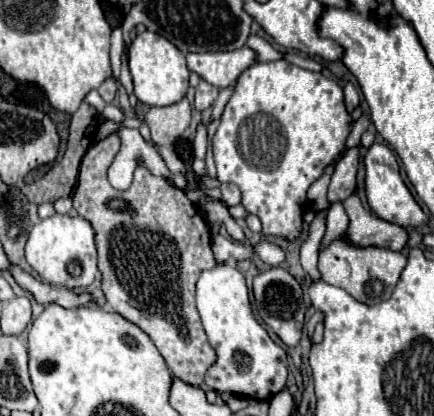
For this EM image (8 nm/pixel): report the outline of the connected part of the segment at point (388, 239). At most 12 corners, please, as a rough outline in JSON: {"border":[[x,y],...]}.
{"border":[[352,194],[348,240],[356,246],[402,250],[408,232],[366,210]]}

